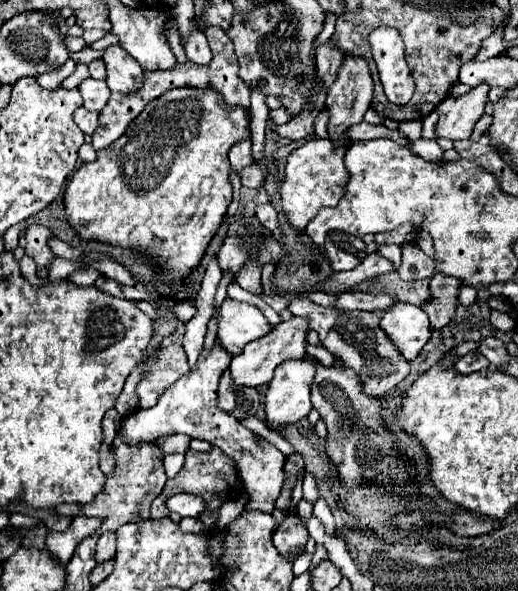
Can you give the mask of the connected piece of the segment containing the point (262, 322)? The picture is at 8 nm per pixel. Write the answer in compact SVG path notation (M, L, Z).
M226 297L214 311L218 319L218 341L230 355L242 353L246 343L266 335L272 329L262 311L250 303Z

